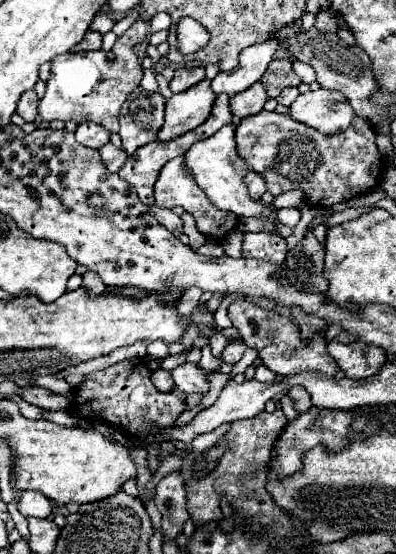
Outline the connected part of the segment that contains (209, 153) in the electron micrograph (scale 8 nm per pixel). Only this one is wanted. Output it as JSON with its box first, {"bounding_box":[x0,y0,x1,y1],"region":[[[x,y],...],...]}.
{"bounding_box":[185,123,277,235],"region":[[[235,123],[225,125],[223,129],[219,129],[215,135],[197,141],[187,153],[185,153],[185,165],[187,169],[193,173],[197,185],[207,193],[207,197],[225,211],[235,213],[237,217],[263,217],[263,229],[265,233],[275,233],[277,235],[277,219],[275,213],[269,209],[269,205],[265,205],[261,199],[251,199],[247,193],[247,187],[243,183],[245,173],[249,171],[249,165],[239,157],[237,153],[237,143],[235,143]]]}

